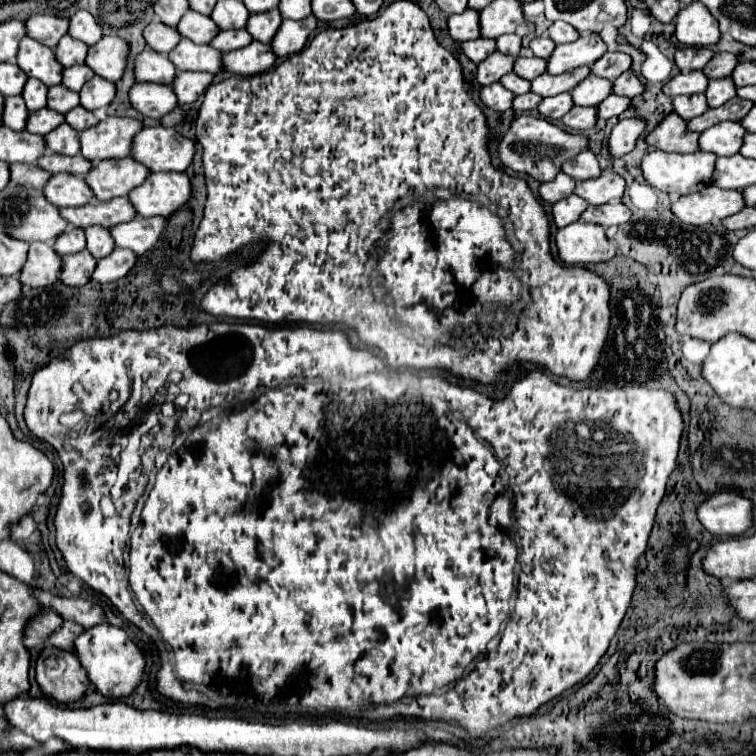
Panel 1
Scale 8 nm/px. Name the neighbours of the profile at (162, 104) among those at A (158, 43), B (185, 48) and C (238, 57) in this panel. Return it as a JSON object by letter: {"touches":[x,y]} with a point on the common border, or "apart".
{"A":"apart","B":"apart","C":"apart"}

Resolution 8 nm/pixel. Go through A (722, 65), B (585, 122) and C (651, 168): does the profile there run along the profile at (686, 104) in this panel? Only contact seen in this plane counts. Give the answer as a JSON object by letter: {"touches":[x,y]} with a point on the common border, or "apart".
{"A":"apart","B":"apart","C":"apart"}

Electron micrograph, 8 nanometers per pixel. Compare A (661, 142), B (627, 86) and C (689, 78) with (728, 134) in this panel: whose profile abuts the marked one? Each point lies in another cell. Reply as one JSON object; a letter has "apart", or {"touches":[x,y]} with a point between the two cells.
{"A":{"touches":[697,141]},"B":"apart","C":"apart"}

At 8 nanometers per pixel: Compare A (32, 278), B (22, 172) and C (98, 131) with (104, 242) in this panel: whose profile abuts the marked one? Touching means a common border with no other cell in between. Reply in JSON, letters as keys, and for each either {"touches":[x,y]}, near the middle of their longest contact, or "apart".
{"A":"apart","B":"apart","C":"apart"}

